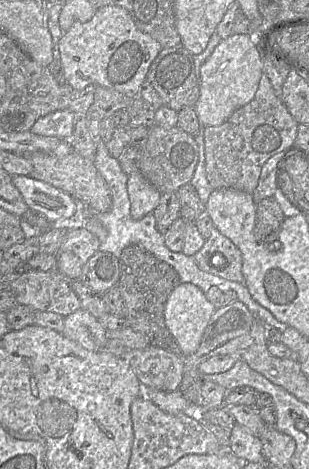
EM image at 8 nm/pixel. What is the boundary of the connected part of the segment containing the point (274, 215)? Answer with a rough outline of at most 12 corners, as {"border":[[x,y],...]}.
{"border":[[274,196],[256,205],[258,243],[277,241],[284,213]]}

